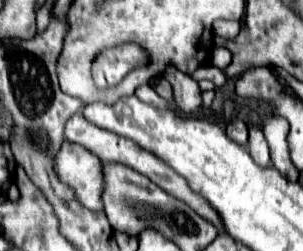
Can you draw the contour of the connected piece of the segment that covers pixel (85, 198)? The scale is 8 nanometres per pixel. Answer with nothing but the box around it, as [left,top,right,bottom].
[56,140,102,210]

